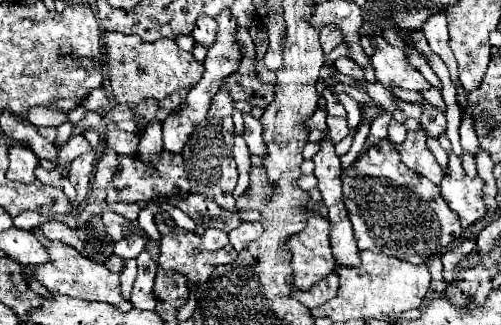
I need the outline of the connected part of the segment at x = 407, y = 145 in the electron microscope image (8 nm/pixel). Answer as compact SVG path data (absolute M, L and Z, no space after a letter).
M424 129L408 131L406 139L400 145L396 145L396 151L400 153L400 157L406 163L406 167L416 171L418 175L424 175L432 183L440 185L444 173L442 173L436 157L430 153L430 149L426 145L426 139L428 137L426 137Z

